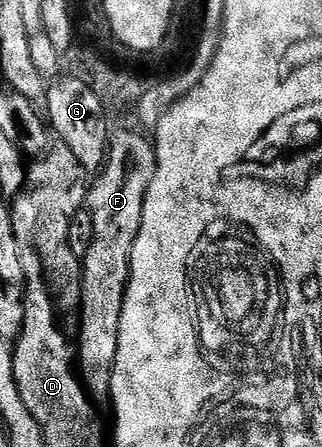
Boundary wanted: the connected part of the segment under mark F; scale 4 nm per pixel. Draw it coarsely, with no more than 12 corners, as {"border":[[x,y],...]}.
{"border":[[110,140],[88,191],[78,374],[109,404],[154,143]]}

